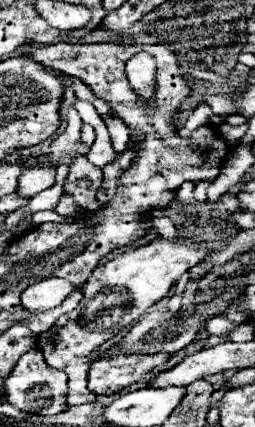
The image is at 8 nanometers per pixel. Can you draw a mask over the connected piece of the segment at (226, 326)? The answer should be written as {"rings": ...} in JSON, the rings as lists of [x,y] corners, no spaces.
{"rings":[[[215,316],[215,318],[211,318],[211,320],[207,320],[207,332],[209,334],[213,334],[213,336],[225,336],[225,334],[229,334],[229,332],[233,332],[239,324],[235,324],[235,322],[231,322],[231,320],[227,320],[227,318],[223,318],[223,316]]]}

